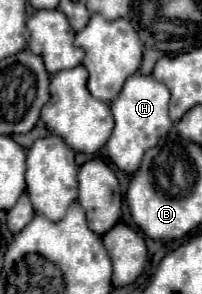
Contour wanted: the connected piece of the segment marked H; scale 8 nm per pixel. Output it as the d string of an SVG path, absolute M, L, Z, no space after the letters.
M134 73L124 83L120 95L110 103L116 125L106 143L106 149L108 149L108 157L120 171L130 175L136 173L144 157L144 151L156 145L160 137L168 135L170 127L174 125L172 119L168 117L168 101L170 101L170 91L162 81L156 81L152 75Z

